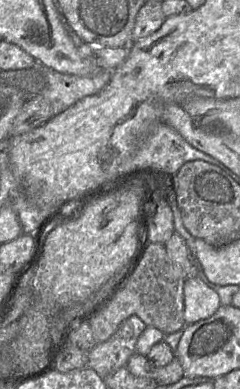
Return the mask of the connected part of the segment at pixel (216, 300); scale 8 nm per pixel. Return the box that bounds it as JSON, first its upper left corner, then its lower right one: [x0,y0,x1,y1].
[184,276,220,325]

